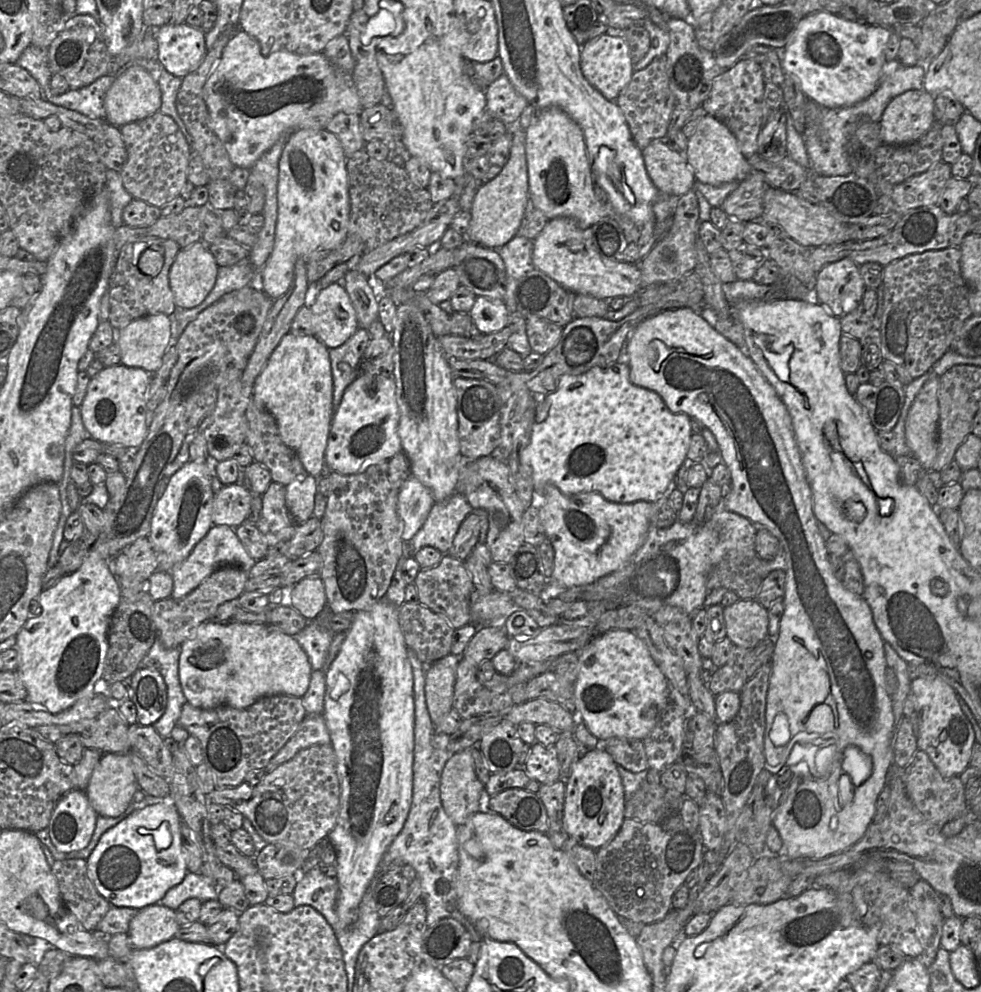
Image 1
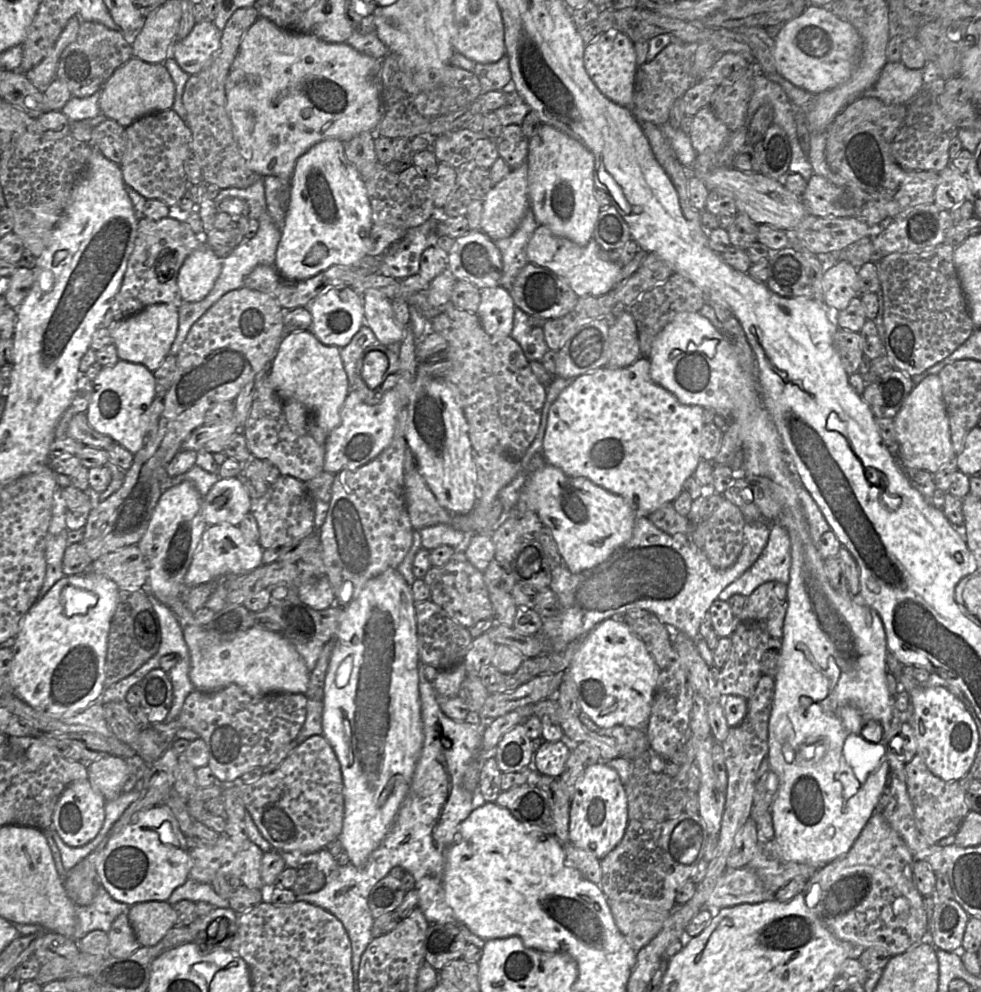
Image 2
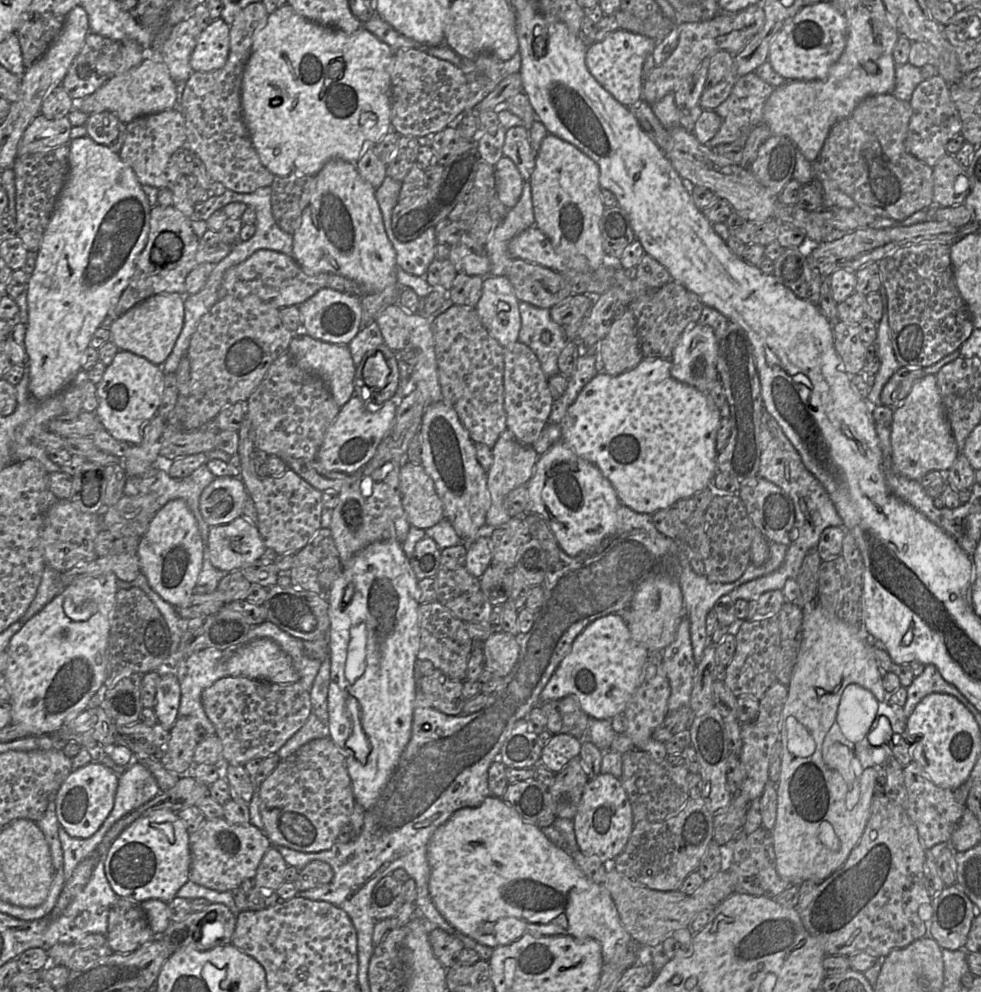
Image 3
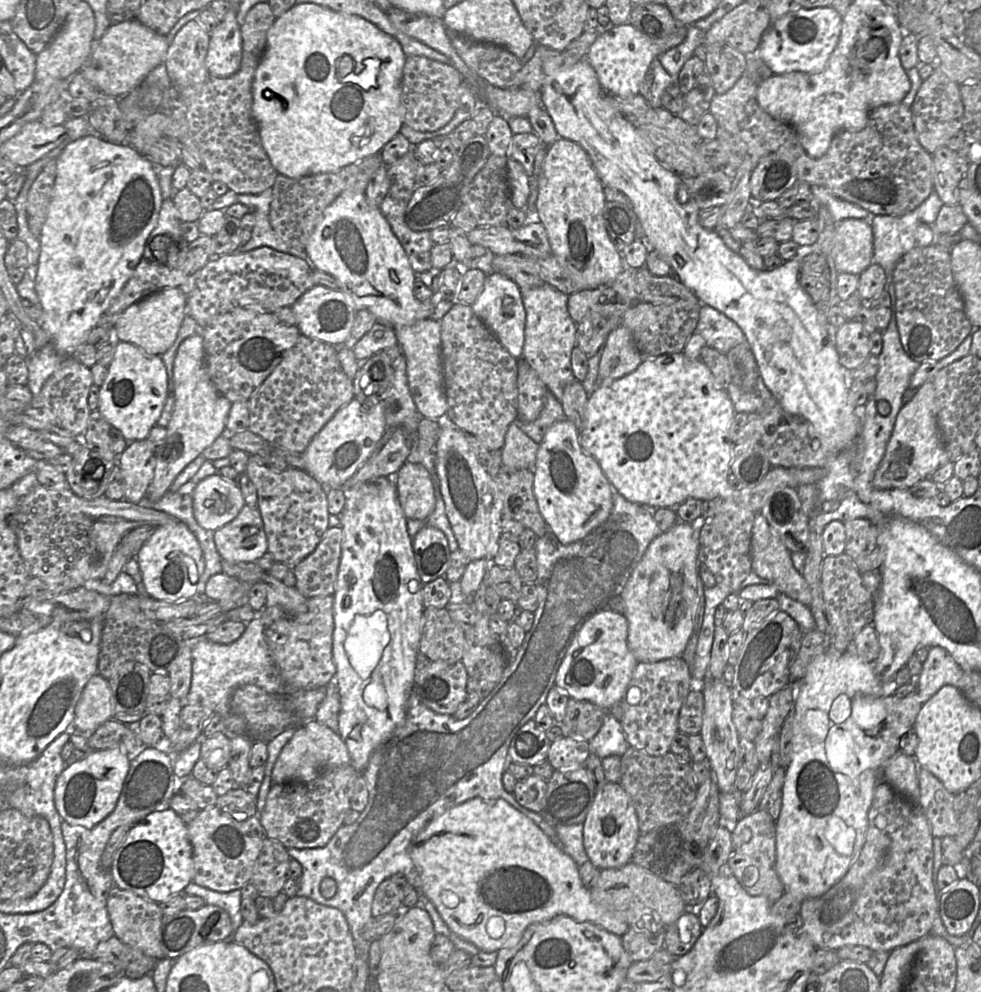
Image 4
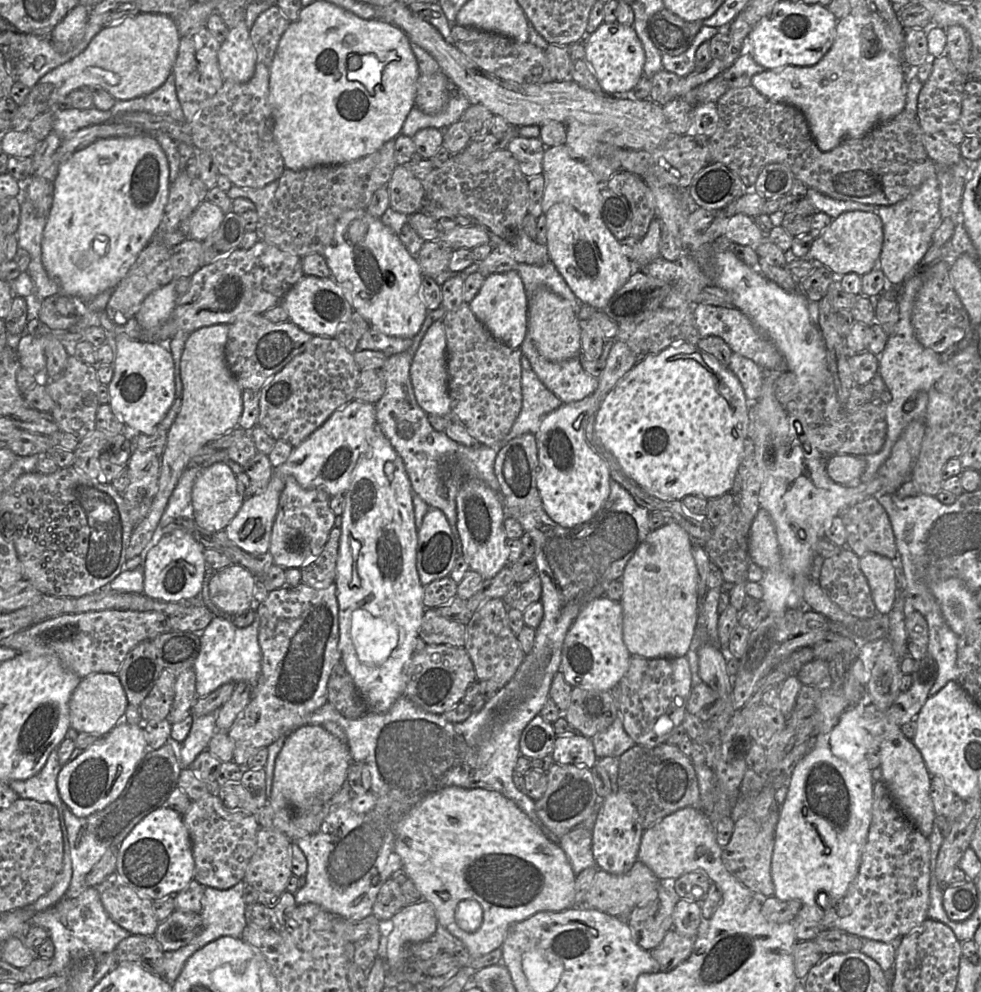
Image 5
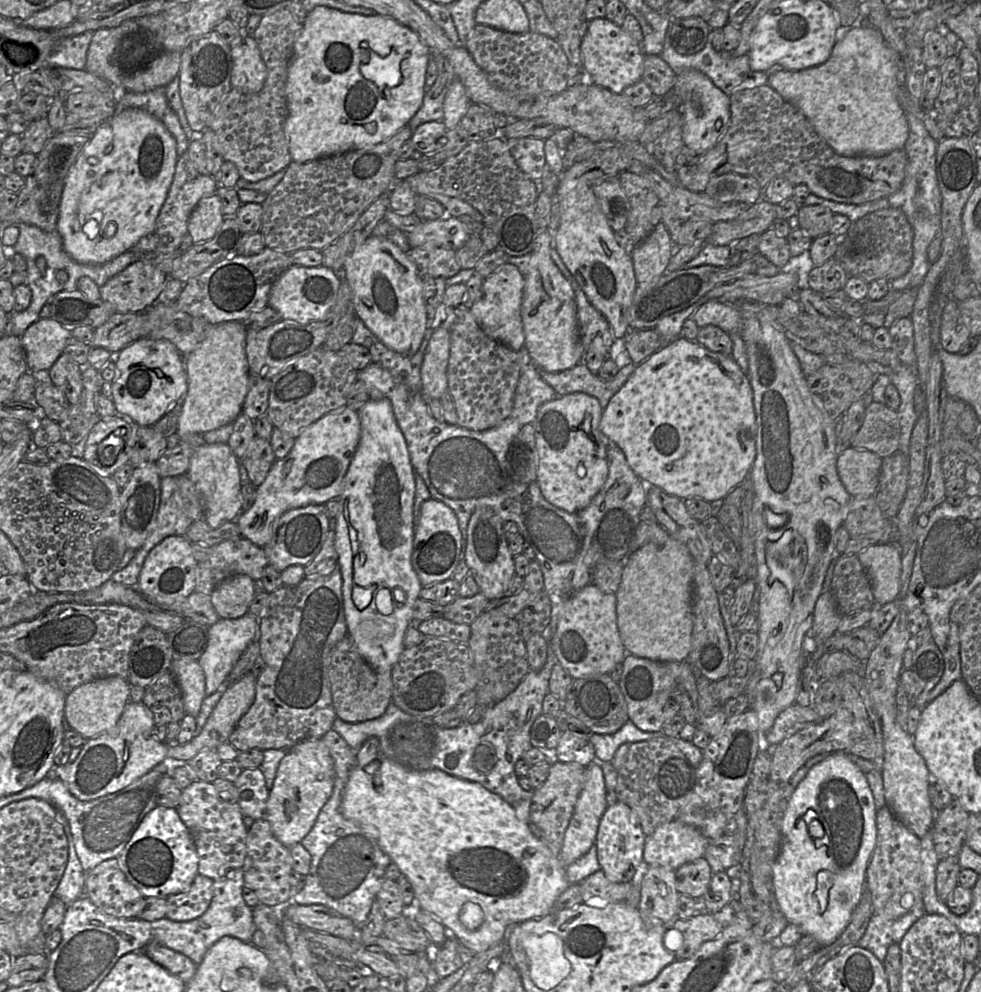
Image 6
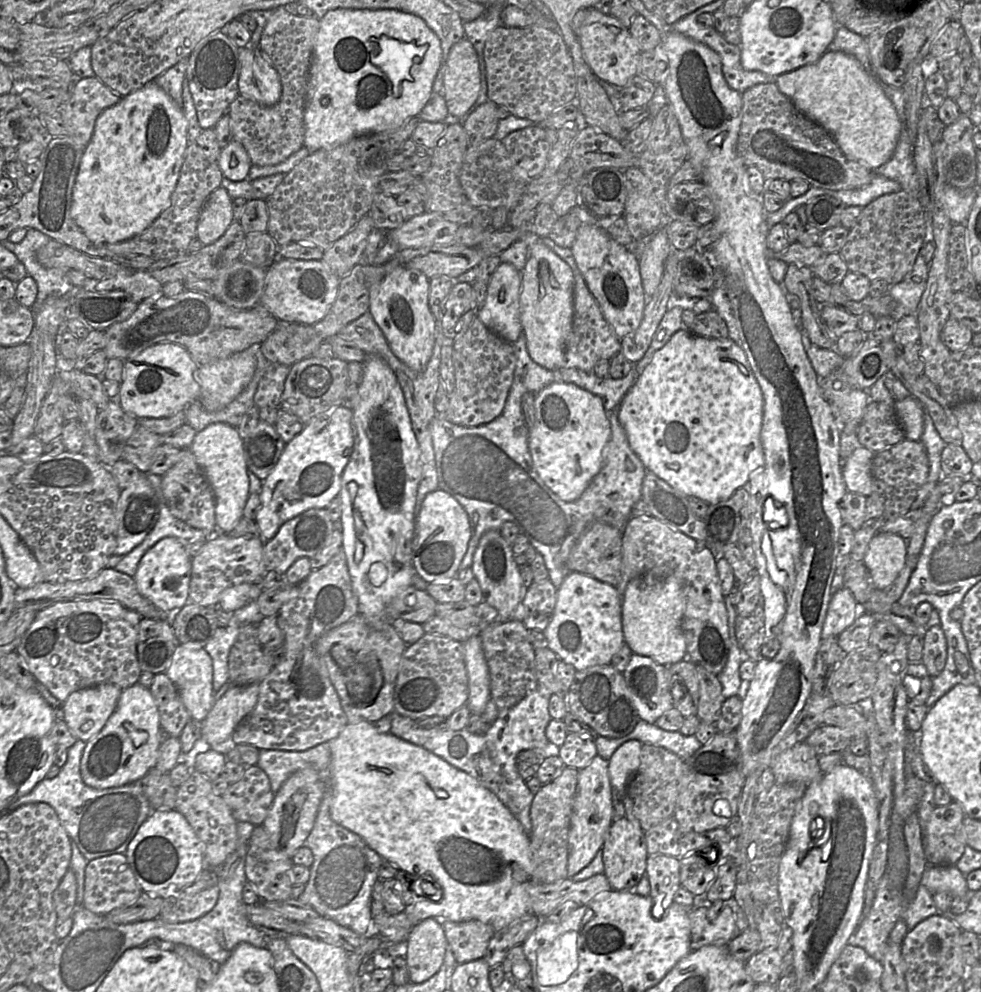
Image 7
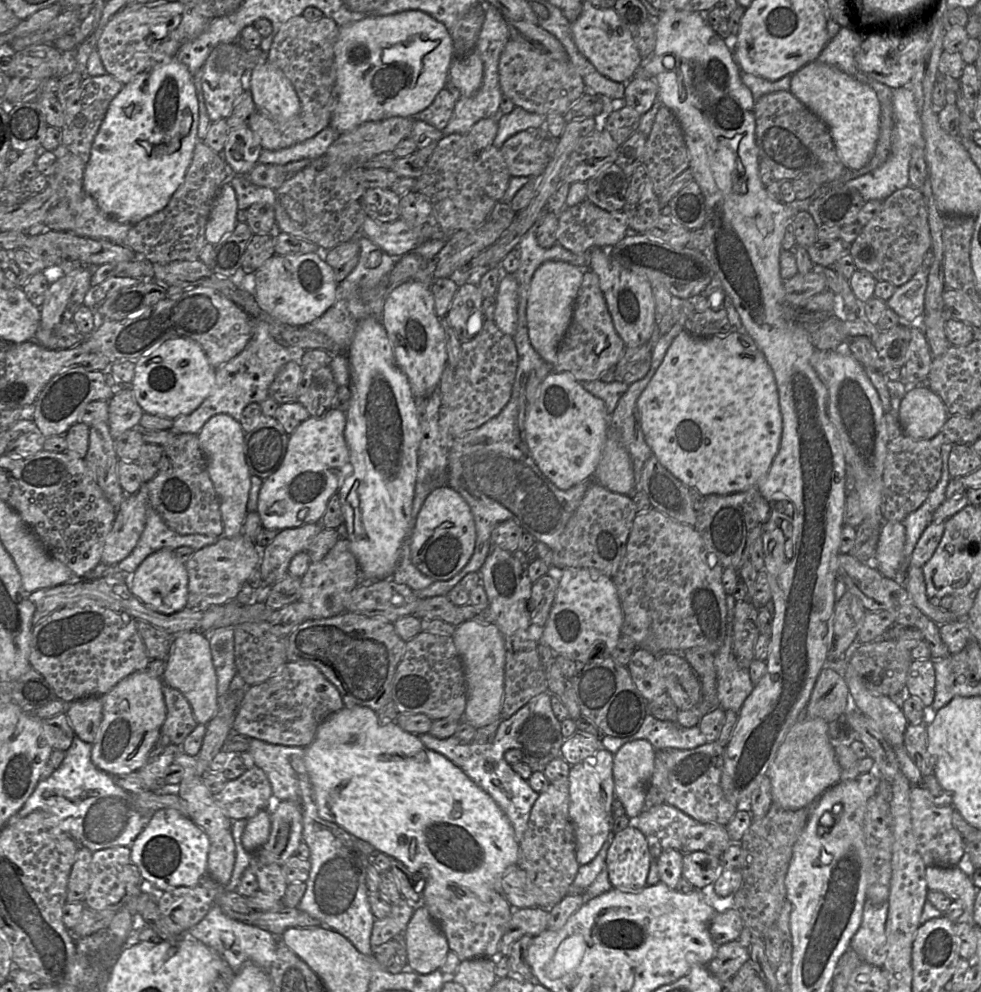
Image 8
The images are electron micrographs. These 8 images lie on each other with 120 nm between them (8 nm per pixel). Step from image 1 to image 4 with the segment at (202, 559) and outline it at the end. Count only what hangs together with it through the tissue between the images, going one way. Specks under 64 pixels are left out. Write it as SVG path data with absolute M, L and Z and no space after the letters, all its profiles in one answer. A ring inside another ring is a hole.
M247 504L231 522L215 530L213 535L219 555L229 562L256 562L268 551L261 513L257 507L250 507Z

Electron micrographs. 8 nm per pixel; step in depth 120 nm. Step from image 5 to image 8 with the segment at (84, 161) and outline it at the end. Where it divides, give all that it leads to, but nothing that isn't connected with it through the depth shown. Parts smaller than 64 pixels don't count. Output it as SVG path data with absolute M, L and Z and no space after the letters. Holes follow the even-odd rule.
M173 58L165 63L157 65L152 69L145 71L130 82L123 85L120 92L110 102L104 119L94 137L89 159L84 167L82 187L83 191L90 195L96 202L100 211L120 223L134 225L144 218L155 214L165 208L175 191L183 183L187 169L191 163L193 150L199 139L197 138L197 127L199 122L199 106L196 97L196 90L193 83L192 74L188 68Z

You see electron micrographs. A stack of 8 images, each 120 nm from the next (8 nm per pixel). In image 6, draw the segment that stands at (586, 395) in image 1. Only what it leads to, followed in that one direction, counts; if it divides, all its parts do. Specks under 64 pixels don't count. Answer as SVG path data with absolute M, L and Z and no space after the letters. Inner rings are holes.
M678 336L668 345L653 353L640 364L636 364L635 370L626 383L603 409L600 430L621 448L628 464L642 481L647 485L660 487L667 493L682 500L701 498L712 504L719 504L733 488L743 483L749 477L756 454L755 409L752 389L747 374L730 357L712 352L696 341L686 340L681 336ZM851 446L838 454L838 475L853 498L866 498L876 494L881 462L882 458L877 454Z

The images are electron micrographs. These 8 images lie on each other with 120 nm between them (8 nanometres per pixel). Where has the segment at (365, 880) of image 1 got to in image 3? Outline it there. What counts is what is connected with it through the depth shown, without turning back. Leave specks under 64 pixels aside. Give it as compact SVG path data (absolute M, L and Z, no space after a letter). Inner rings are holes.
M384 540L368 545L356 554L349 563L346 563L327 593L327 601L329 603L328 615L330 618L328 650L331 670L328 691L328 737L345 757L355 802L362 806L365 811L372 809L379 801L387 782L397 768L400 756L412 734L414 700L416 699L415 664L420 649L418 581L411 568L410 559L403 551L402 544L396 540ZM348 585L353 586L354 592L351 600L345 602L344 592Z

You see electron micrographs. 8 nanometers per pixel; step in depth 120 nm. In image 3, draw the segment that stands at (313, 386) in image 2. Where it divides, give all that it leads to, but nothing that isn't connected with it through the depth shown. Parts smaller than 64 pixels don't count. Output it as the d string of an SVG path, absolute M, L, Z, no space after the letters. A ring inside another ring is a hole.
M301 331L294 335L287 352L293 357L298 367L317 375L325 382L340 408L354 395L353 379L356 366L353 363L348 345L336 345L316 340Z

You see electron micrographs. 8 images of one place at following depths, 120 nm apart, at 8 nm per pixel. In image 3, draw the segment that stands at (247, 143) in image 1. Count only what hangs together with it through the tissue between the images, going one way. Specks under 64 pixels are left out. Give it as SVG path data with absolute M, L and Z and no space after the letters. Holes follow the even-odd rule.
M290 5L270 13L267 22L254 36L250 55L246 62L242 78L241 106L252 145L262 165L274 176L313 176L332 159L341 159L355 163L364 151L375 146L391 128L391 71L393 52L389 45L379 40L371 32L359 28L352 34L312 22L298 14Z

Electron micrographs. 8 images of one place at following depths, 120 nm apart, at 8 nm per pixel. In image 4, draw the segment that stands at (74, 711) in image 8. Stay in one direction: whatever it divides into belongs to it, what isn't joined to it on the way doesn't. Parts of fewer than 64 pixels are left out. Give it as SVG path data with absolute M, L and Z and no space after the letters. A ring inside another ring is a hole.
M99 673L90 678L75 709L73 726L83 732L94 732L113 719L110 682Z

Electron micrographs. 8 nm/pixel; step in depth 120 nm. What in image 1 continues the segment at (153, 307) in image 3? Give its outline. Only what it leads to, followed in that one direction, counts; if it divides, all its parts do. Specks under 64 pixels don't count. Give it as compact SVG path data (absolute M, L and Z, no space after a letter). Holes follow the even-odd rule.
M162 313L143 316L119 333L117 343L123 365L142 368L150 375L161 367L171 338L170 316Z

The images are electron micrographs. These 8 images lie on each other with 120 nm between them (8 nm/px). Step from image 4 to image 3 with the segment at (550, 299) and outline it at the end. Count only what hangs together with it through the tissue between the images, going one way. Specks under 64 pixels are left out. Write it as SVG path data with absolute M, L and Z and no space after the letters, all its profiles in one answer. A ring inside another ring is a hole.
M519 301L519 313L521 327L518 341L535 353L546 377L558 374L558 357L569 342L564 327L552 320L550 308Z

